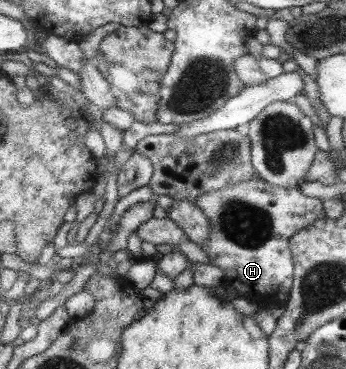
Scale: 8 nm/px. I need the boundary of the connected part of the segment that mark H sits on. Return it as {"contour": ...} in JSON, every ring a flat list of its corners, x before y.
{"contour":[[253,175,247,180,227,184,225,188,197,196,195,205,208,216,209,222,212,223,209,240,199,246,208,258,208,263,221,269,224,289,235,291,238,297,257,304,260,309,285,306,295,273,290,241,300,229,308,228,317,217,324,215,322,200,305,196,297,185,287,188,273,186]]}

